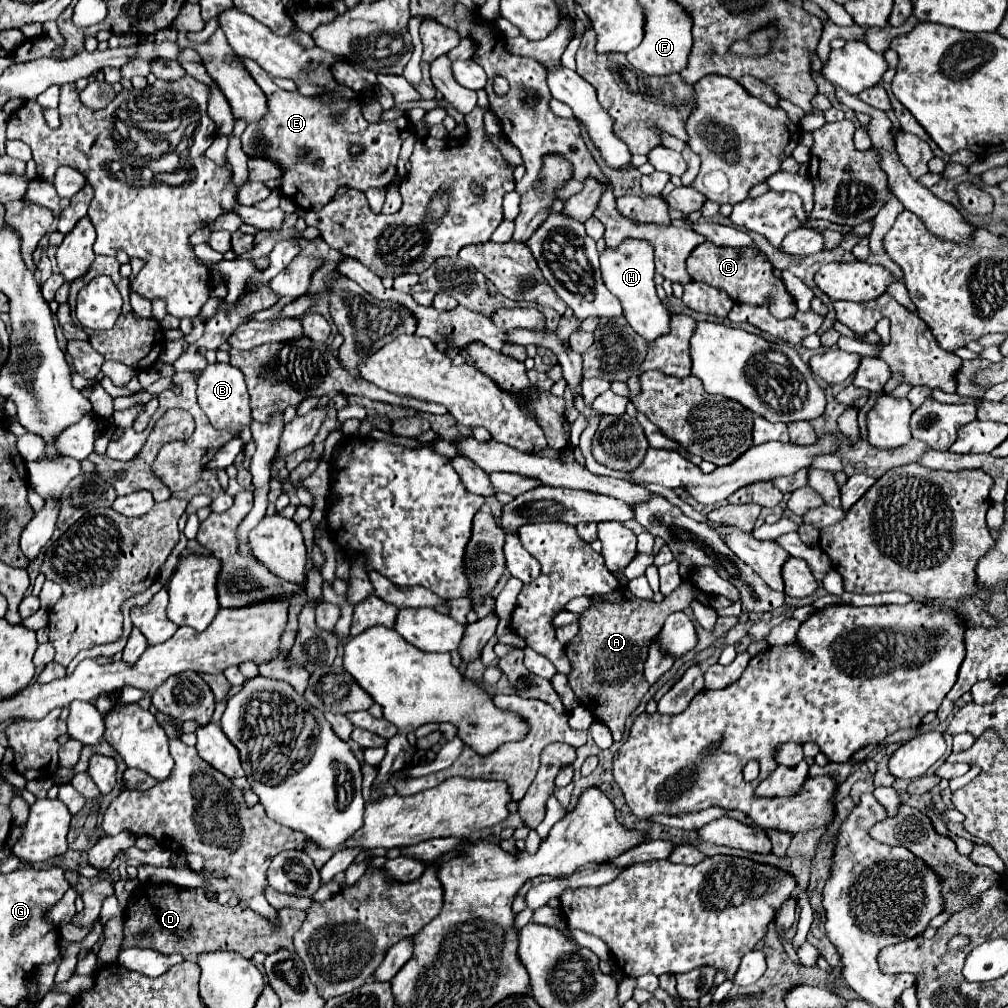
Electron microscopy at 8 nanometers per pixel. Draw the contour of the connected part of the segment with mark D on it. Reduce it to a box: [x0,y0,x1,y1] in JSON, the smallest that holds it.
[123,883,305,959]

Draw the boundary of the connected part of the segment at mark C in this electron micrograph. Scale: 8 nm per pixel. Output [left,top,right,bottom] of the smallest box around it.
[687,241,797,319]

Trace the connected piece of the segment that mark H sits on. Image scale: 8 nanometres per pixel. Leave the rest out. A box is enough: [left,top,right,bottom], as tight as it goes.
[601,239,669,341]

